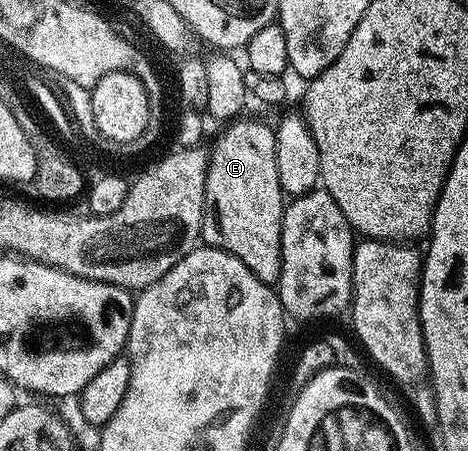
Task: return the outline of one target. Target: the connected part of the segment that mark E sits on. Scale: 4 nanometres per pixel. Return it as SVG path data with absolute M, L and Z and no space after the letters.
M235 119L209 149L203 204L204 246L233 254L257 279L274 286L281 271L285 194L277 175L275 130L263 121Z

